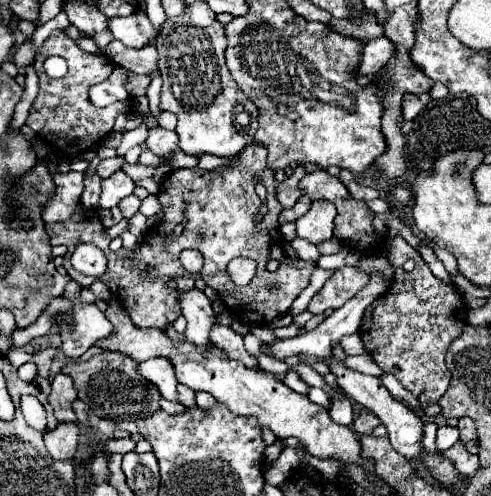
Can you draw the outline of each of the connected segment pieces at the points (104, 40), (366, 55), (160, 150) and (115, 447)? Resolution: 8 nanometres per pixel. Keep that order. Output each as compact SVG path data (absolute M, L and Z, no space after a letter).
M64 1L62 9L66 11L70 23L82 33L90 35L96 41L98 49L106 53L106 47L114 41L114 35L108 29L108 17L96 11L94 5L82 5L78 1Z
M386 37L366 41L362 47L358 73L360 75L374 75L376 71L380 71L380 67L384 63L388 63L388 59L392 55L394 55L394 47L392 47L392 41L388 41Z
M156 127L150 131L148 139L146 139L146 145L148 149L158 155L158 157L164 157L162 161L172 161L174 159L174 151L178 147L178 135L174 131L166 131L162 127Z
M108 439L108 443L106 443L106 451L108 453L130 453L130 451L134 451L134 447L136 447L136 443L132 441L132 439Z

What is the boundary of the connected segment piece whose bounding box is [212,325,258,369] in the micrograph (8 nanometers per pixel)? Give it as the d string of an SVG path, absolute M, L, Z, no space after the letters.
M216 325L212 327L212 343L222 349L228 359L236 359L240 363L244 363L244 367L248 369L258 369L258 361L256 357L252 357L246 349L244 349L244 343L242 343L242 335L238 335L236 331L232 331L230 327L224 327L224 325Z

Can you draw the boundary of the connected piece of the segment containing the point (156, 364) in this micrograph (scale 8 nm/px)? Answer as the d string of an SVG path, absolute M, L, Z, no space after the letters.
M154 357L148 361L140 363L140 375L154 383L158 391L162 393L164 399L178 403L178 391L176 391L176 375L174 375L174 365L166 357Z

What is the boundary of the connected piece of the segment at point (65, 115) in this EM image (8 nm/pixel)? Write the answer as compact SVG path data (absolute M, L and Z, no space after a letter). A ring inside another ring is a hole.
M54 31L44 41L44 45L38 49L36 73L40 77L40 93L30 109L26 123L38 133L38 137L42 141L46 141L50 147L54 147L56 151L60 151L66 157L78 155L78 153L88 151L94 145L98 145L102 141L102 137L106 137L106 133L112 131L114 119L118 117L118 113L128 111L128 103L126 105L110 105L106 109L98 109L90 103L88 89L92 85L108 79L108 75L112 73L112 63L104 55L92 55L92 53L82 51L64 31ZM50 55L60 55L68 61L68 73L62 79L50 79L44 73L42 61Z

